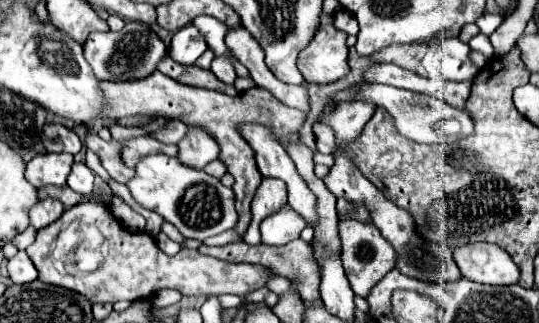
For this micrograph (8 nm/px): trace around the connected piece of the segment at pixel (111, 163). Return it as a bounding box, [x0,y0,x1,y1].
[85,133,135,183]

